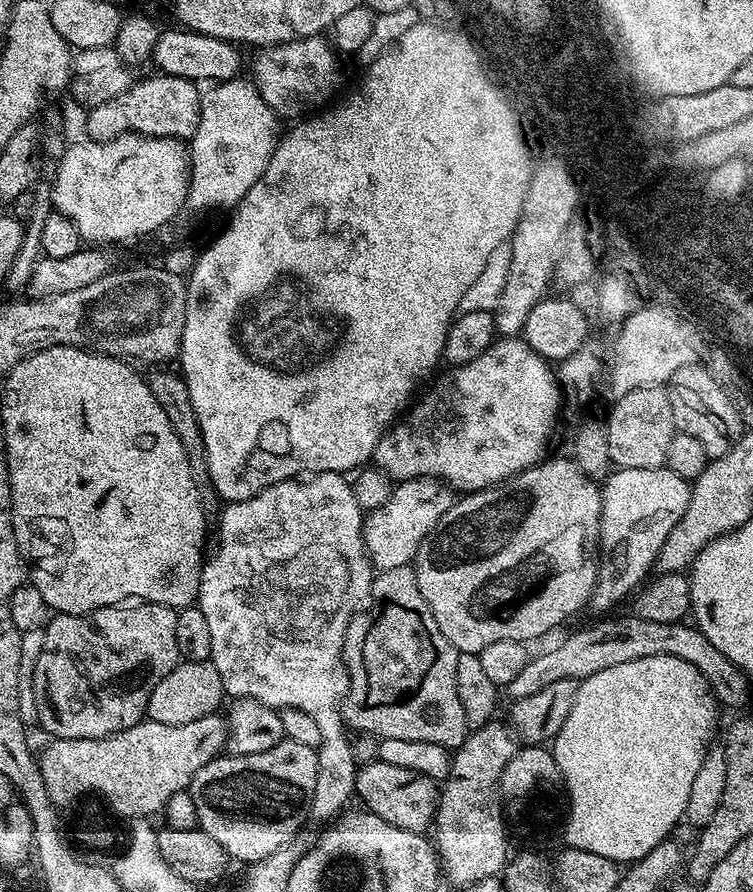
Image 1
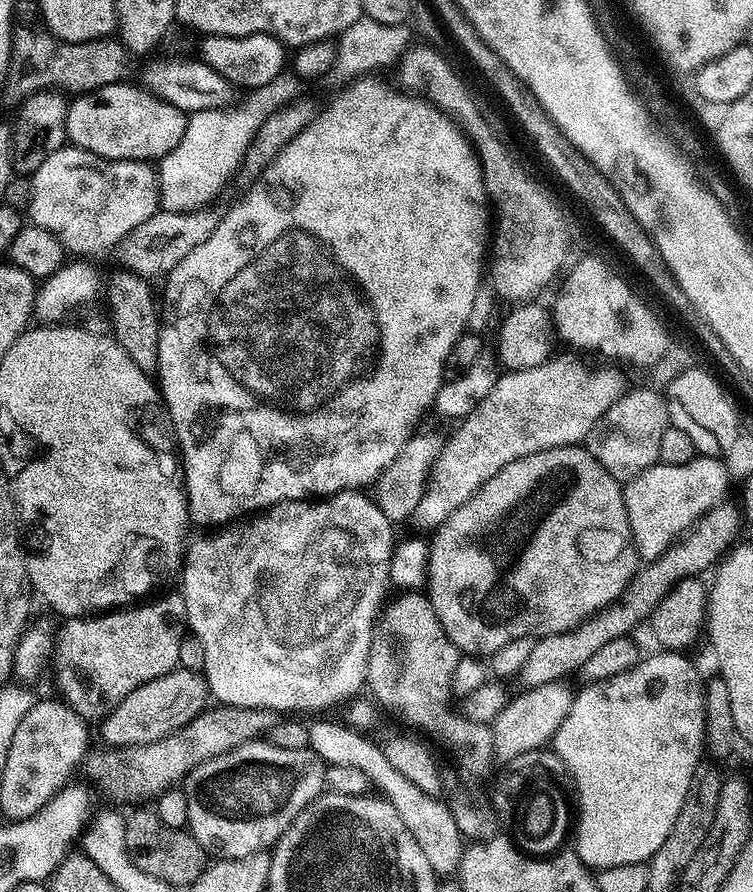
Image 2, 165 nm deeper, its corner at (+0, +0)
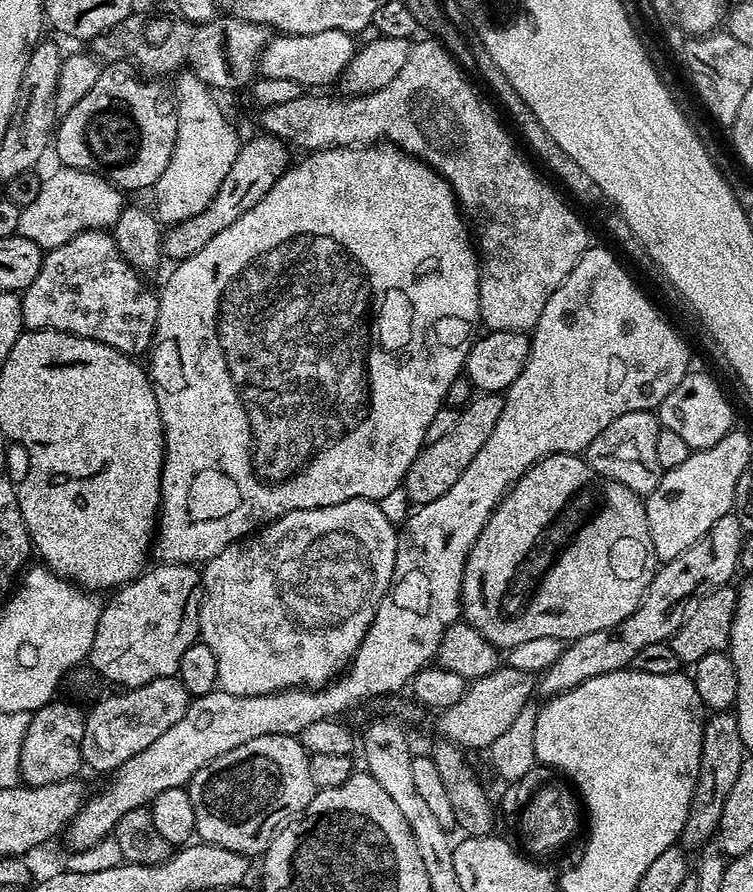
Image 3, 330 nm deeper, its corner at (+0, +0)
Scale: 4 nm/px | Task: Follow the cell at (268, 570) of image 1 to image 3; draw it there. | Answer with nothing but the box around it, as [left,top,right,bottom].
[199,500,398,696]

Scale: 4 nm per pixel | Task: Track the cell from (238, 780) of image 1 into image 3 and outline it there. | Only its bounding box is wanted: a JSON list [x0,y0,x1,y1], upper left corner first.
[186,736,318,857]

